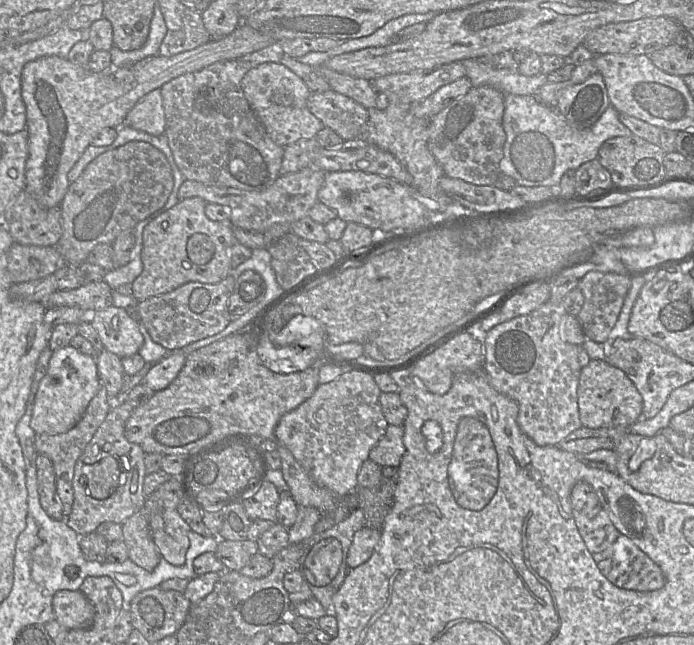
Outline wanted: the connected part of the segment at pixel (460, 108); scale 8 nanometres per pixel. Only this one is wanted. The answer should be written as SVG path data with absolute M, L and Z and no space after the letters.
M472 87L465 95L455 99L429 120L428 148L450 178L460 179L478 186L495 186L501 173L499 163L503 158L506 135L502 125L504 95L490 87Z

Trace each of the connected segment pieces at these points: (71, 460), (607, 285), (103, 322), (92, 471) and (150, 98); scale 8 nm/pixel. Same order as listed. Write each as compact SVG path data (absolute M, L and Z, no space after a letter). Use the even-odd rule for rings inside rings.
M101 385L98 392L87 406L83 416L74 427L72 427L67 432L60 434L36 434L35 436L34 447L37 453L46 455L52 461L55 472L56 491L61 501L65 517L67 517L72 510L72 478L74 474L75 463L87 444L92 439L97 429L105 420L113 405L113 399L111 399L107 394L106 388Z
M587 272L578 280L577 288L583 294L583 305L576 316L586 339L605 343L622 309L631 285L631 275L614 272Z
M111 305L90 313L87 320L108 351L120 358L139 353L144 338L137 318L132 317L126 309Z
M106 456L93 465L85 465L83 473L88 477L89 493L95 499L110 497L118 487L122 466L112 457Z
M160 88L143 96L129 111L124 124L153 136L164 134L166 123Z

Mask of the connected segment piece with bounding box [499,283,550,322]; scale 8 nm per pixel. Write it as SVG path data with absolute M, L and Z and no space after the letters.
M550 284L532 285L510 298L501 311L501 321L528 315L549 300Z

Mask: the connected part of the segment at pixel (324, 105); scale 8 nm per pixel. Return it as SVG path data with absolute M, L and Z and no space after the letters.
M329 89L311 93L307 107L324 127L332 129L343 141L364 138L368 109L353 99Z

